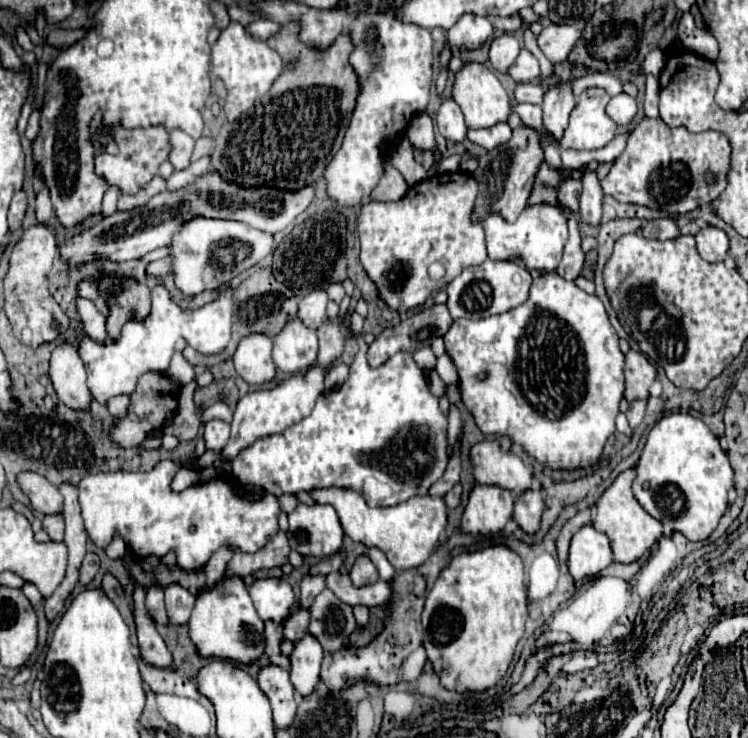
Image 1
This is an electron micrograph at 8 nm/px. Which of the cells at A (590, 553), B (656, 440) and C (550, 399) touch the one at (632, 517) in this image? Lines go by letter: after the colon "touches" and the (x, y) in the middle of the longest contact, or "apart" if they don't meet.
A: touches (606, 537)
B: touches (640, 503)
C: apart

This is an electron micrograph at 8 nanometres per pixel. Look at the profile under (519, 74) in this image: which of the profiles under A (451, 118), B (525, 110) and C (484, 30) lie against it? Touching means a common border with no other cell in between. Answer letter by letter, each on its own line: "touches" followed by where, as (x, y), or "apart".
A: apart
B: apart
C: apart

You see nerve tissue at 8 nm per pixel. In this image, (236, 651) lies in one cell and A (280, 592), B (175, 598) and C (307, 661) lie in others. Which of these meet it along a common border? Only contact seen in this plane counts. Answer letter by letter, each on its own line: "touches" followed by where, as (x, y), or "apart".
A: touches (253, 605)
B: touches (191, 609)
C: apart

